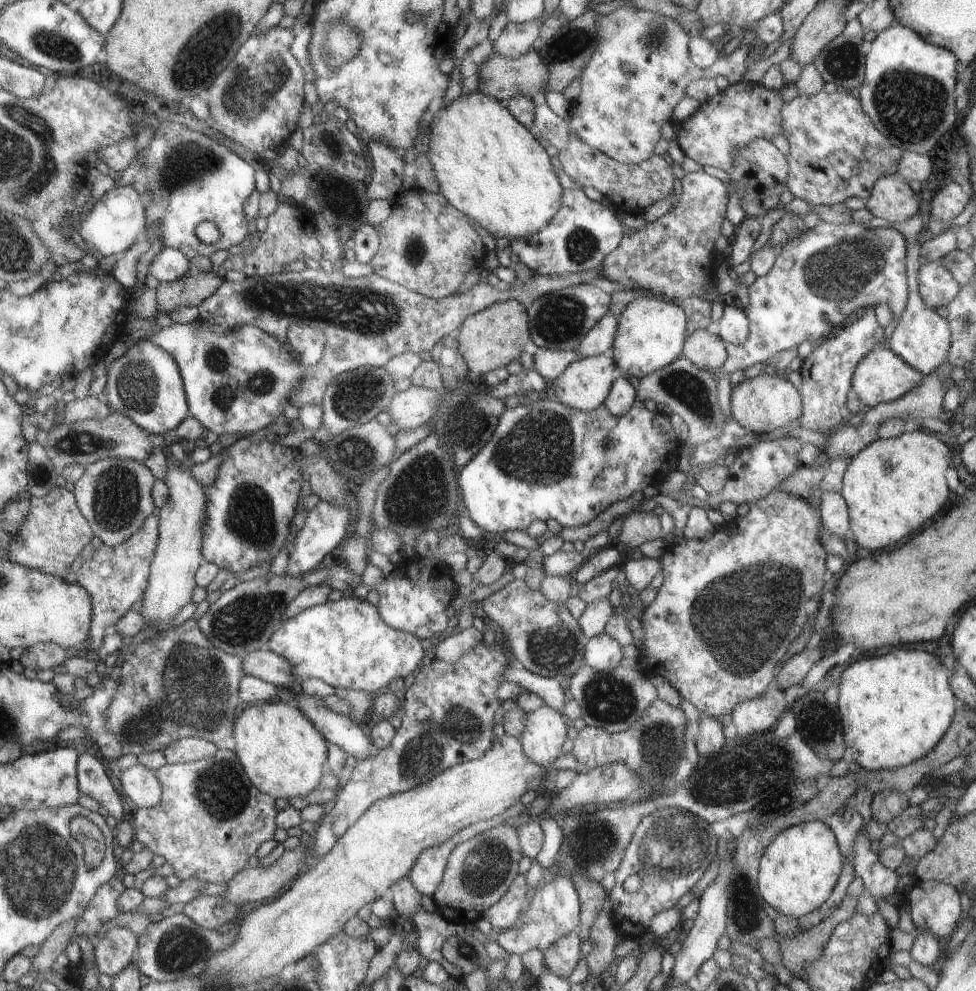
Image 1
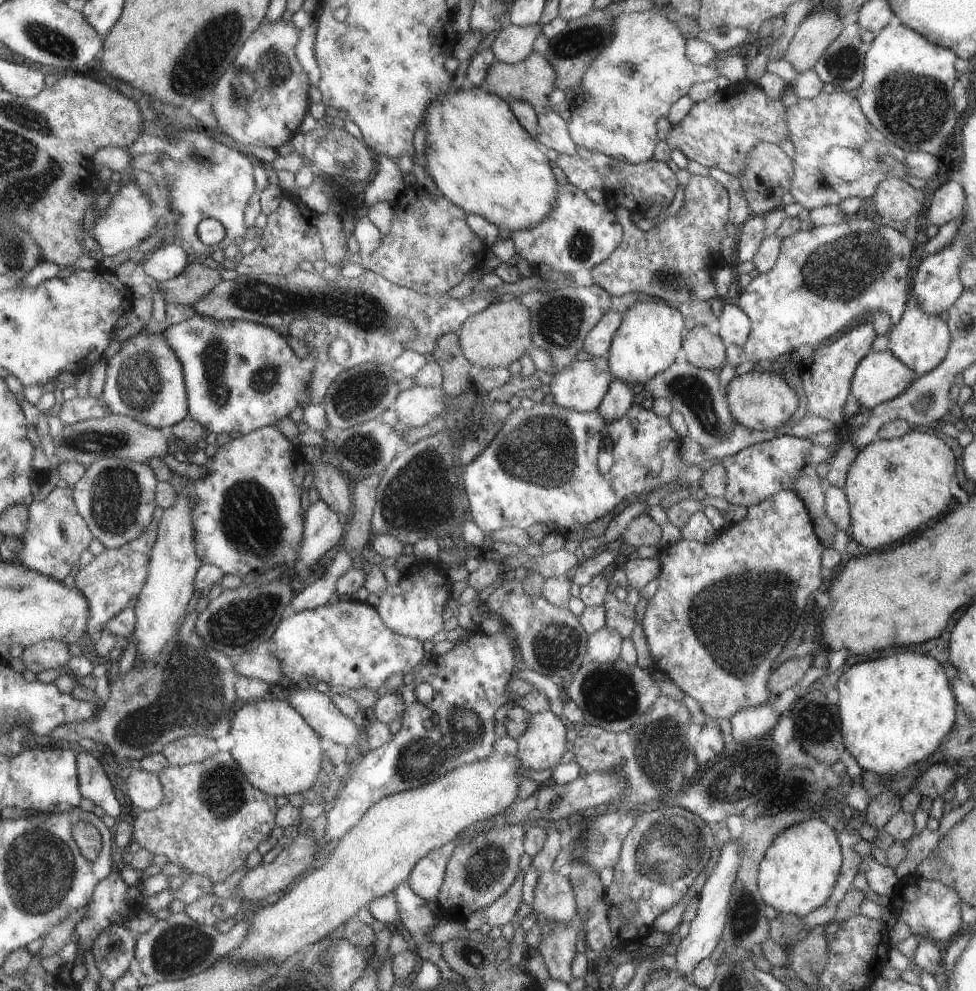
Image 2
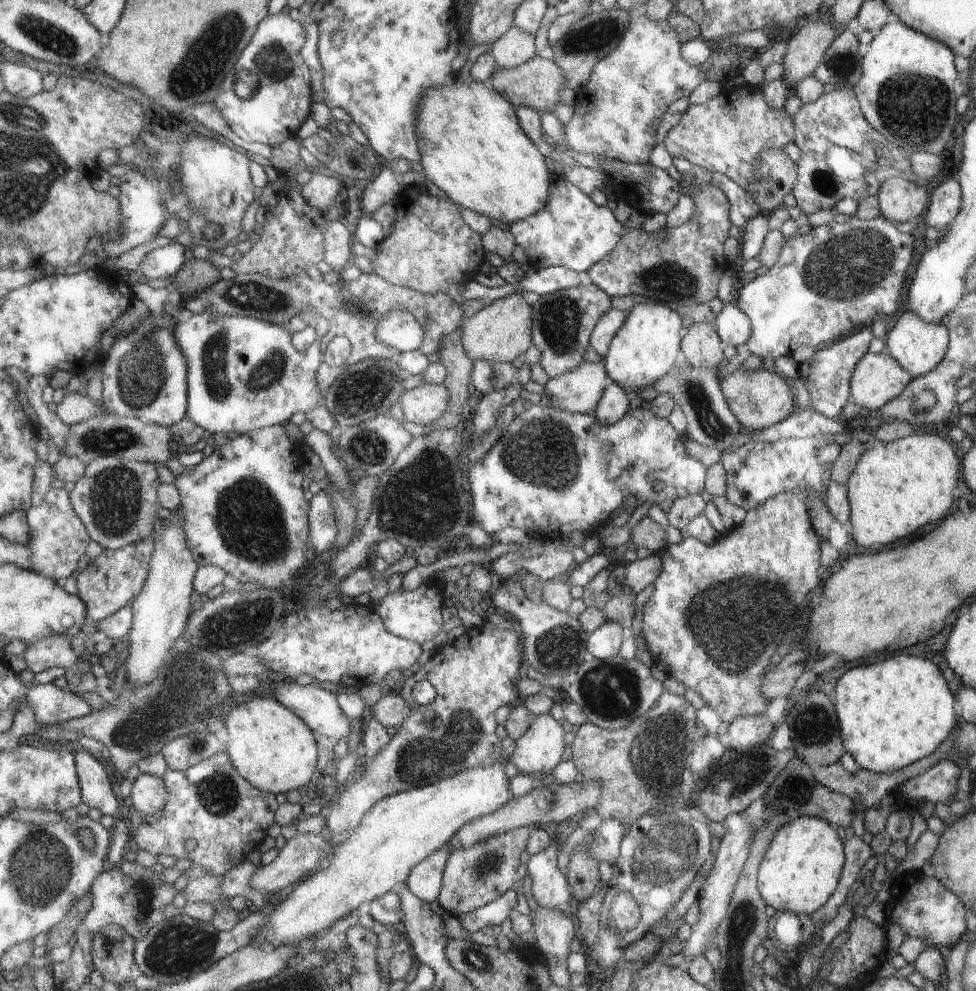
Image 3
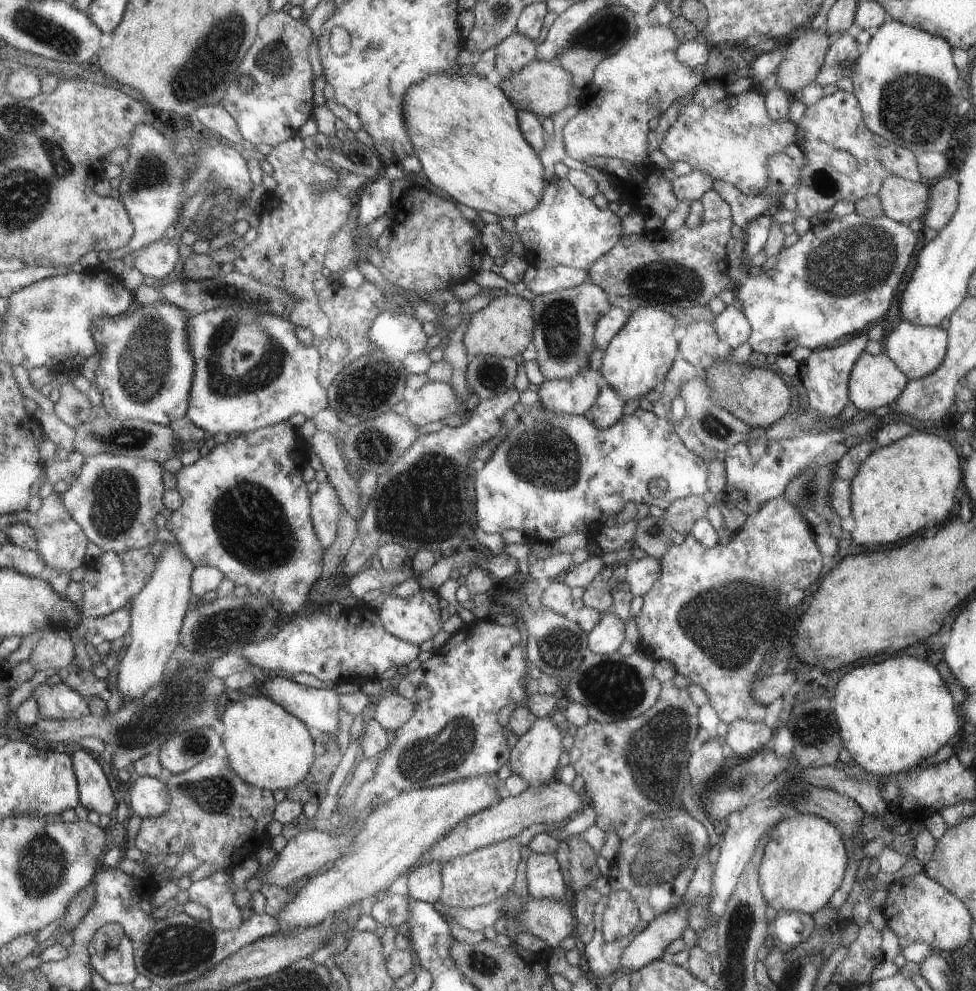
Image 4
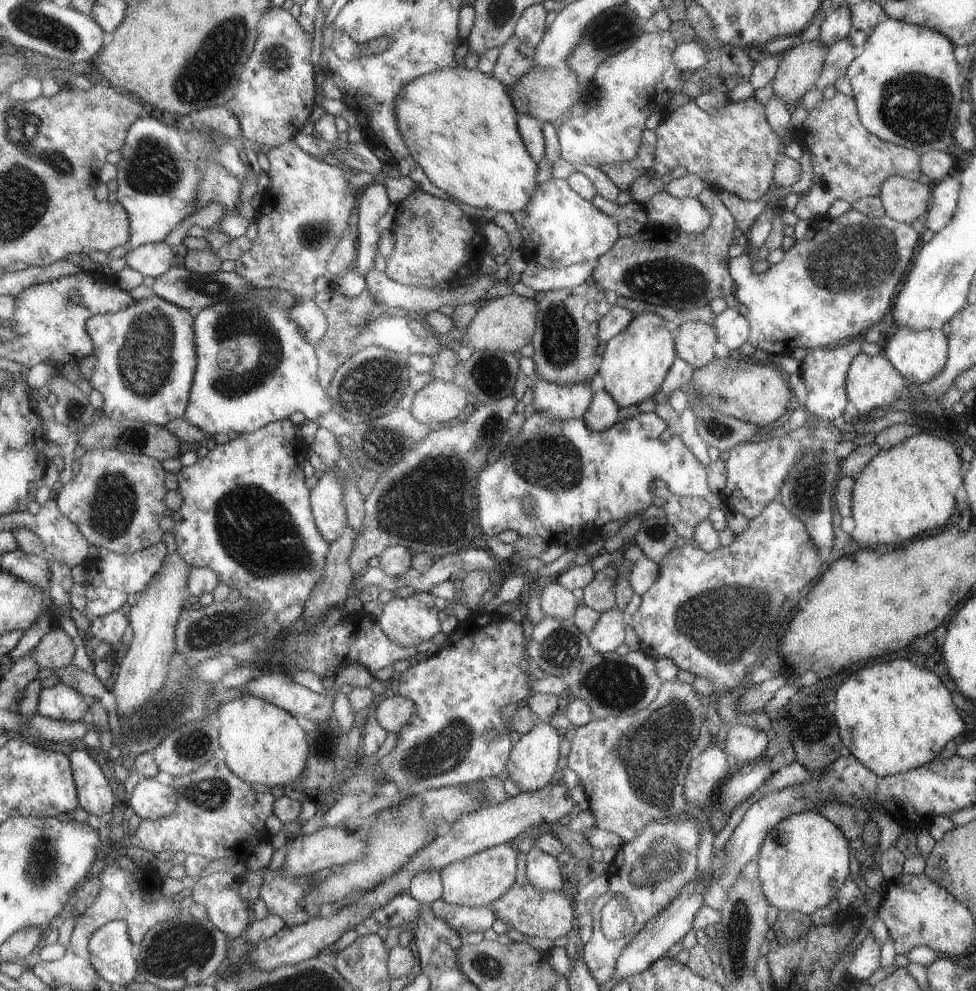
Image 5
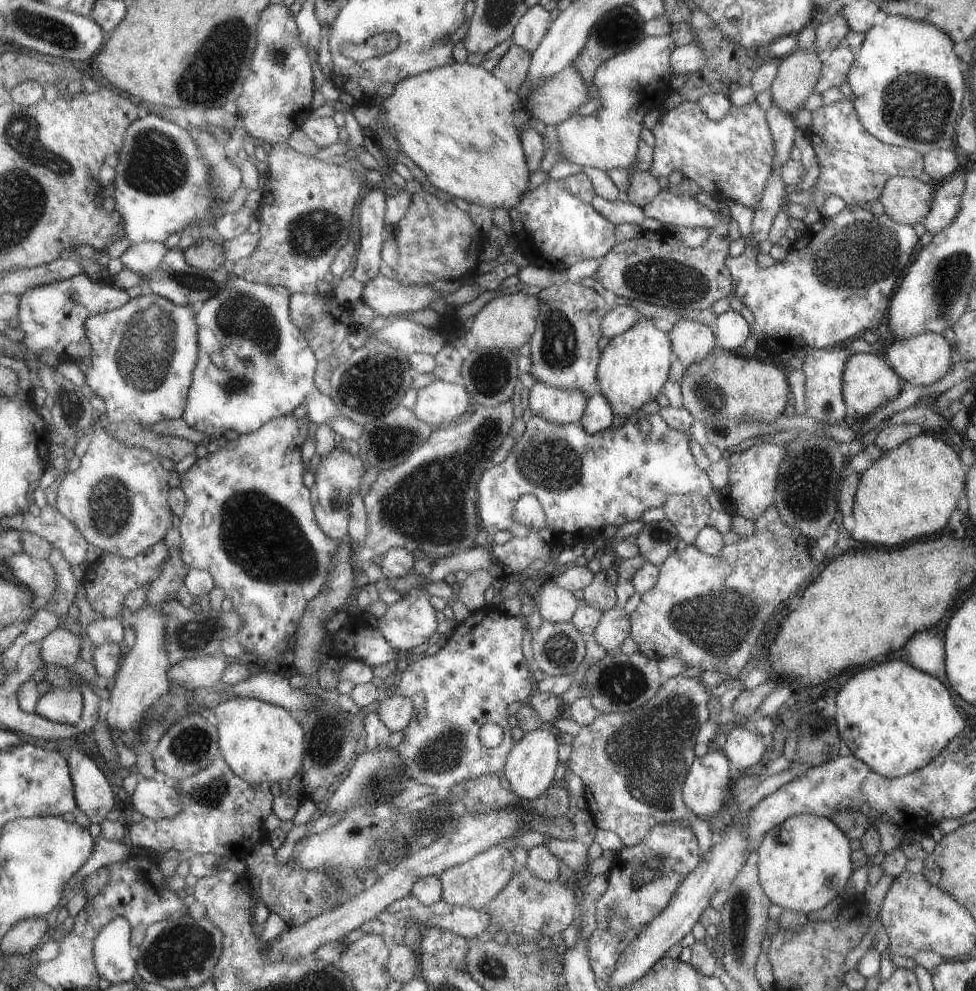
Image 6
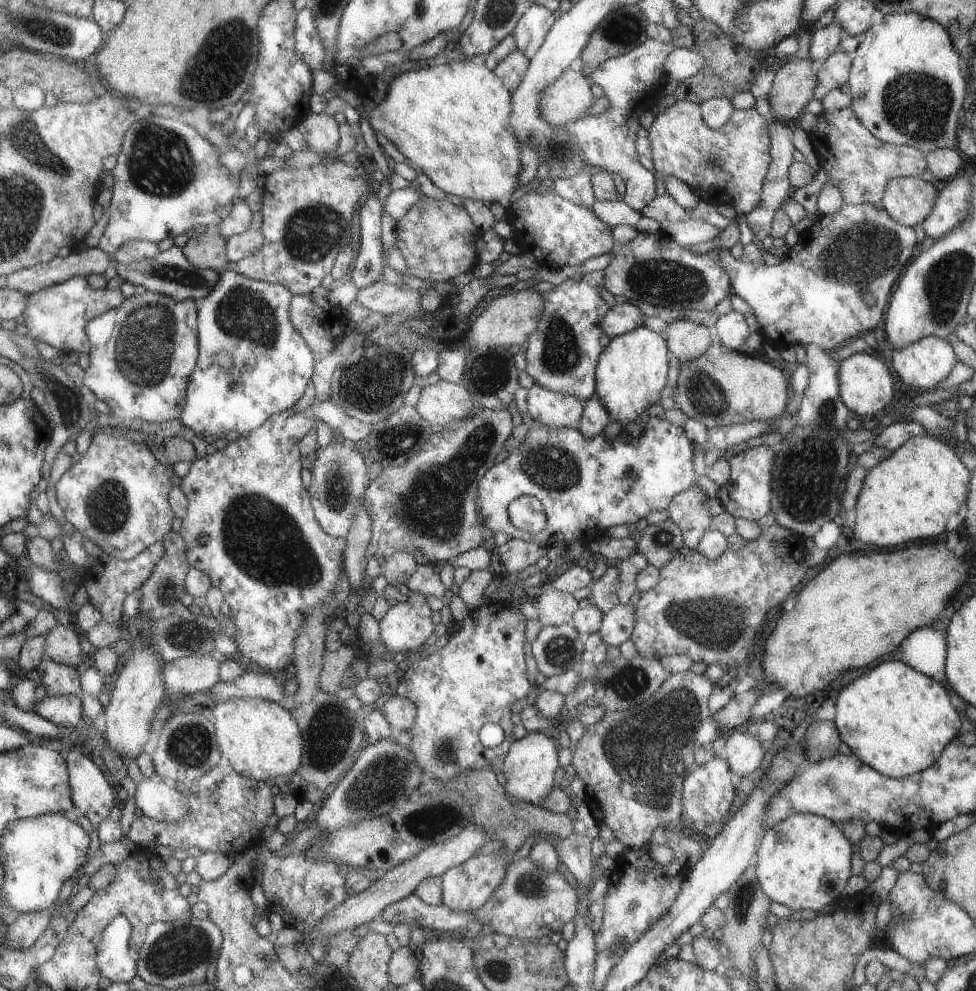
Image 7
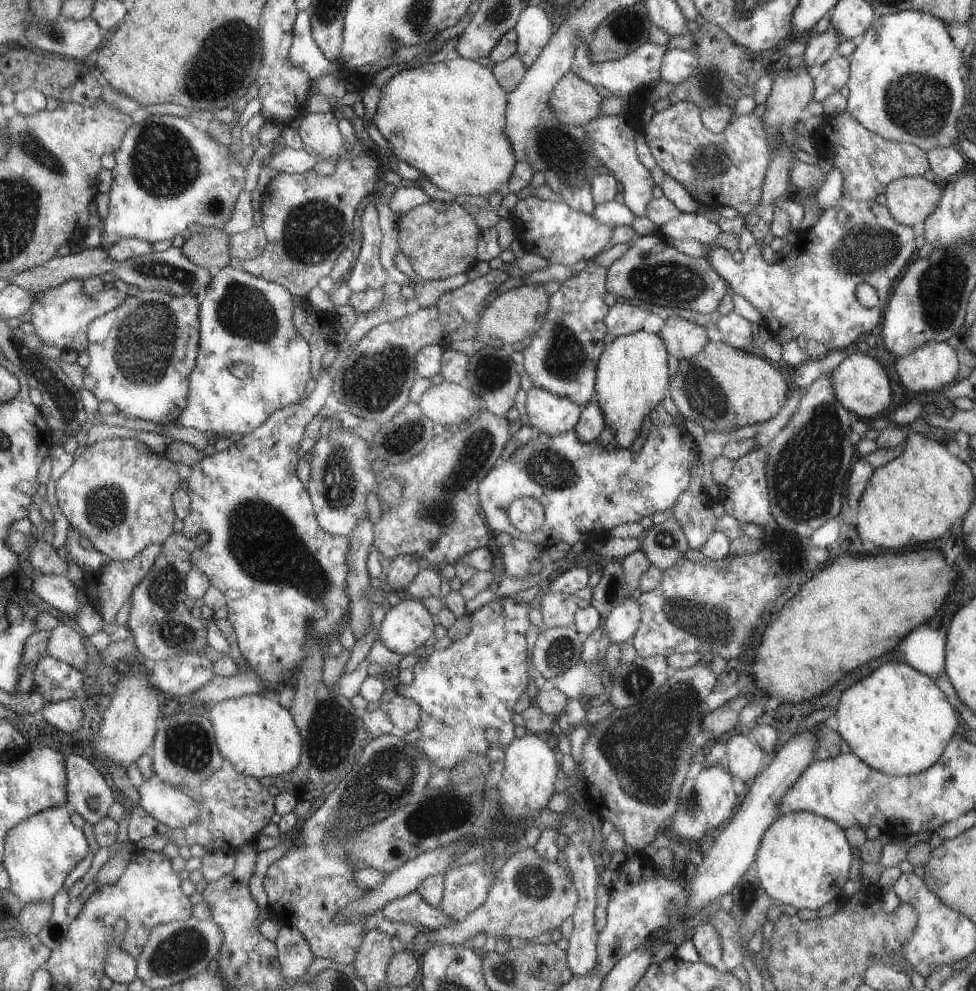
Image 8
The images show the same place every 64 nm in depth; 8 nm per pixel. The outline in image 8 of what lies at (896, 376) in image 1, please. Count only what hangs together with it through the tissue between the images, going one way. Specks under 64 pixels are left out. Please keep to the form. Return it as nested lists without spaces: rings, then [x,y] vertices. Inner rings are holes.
[[[850,354],[836,367],[832,374],[832,388],[838,402],[849,410],[854,418],[869,421],[880,416],[890,402],[892,390],[885,367],[871,354]]]

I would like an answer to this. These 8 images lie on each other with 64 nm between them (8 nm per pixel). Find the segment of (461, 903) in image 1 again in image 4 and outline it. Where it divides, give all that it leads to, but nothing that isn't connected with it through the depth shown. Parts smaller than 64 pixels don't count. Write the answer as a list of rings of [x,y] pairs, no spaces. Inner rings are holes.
[[[538,823],[522,830],[516,836],[502,840],[502,842],[489,844],[466,854],[466,856],[458,856],[458,858],[450,860],[448,864],[445,864],[443,872],[444,890],[441,901],[448,906],[471,908],[477,905],[489,905],[491,902],[505,897],[514,884],[516,866],[522,860],[520,850],[529,844],[537,834],[553,830],[549,825]]]

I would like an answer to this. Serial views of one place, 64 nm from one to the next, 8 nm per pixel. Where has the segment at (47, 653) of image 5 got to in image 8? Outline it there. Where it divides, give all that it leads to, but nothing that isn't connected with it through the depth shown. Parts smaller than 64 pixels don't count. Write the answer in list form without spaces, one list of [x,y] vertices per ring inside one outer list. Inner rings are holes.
[[[61,623],[53,630],[52,638],[49,642],[49,654],[78,668],[86,670],[88,664],[88,649],[86,642],[88,637],[68,624]]]

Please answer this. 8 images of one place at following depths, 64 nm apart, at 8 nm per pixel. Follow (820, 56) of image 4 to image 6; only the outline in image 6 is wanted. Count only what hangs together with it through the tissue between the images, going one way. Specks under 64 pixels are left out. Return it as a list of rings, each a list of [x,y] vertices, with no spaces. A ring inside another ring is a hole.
[[[814,43],[806,50],[797,48],[785,56],[769,88],[772,102],[786,114],[795,115],[804,106],[806,98],[815,91],[822,64],[814,50]]]

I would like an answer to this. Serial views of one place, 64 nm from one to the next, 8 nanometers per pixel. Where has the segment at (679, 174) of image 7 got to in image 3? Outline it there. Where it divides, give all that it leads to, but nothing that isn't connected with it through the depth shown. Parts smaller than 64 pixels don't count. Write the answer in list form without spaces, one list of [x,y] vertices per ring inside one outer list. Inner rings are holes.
[[[728,84],[723,86],[722,94],[710,102],[690,103],[680,122],[666,134],[663,143],[672,158],[686,158],[693,165],[727,176],[748,190],[750,182],[760,180],[760,150],[783,150],[786,145],[794,142],[794,135],[792,116],[785,110],[770,108],[759,85],[734,87]]]

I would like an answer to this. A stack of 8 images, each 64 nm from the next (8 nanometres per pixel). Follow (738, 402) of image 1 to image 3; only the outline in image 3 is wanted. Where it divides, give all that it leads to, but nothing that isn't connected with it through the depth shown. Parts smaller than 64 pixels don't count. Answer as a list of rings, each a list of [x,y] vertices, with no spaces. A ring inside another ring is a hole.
[[[696,323],[689,326],[688,333],[682,337],[680,344],[680,351],[684,353],[688,365],[707,369],[720,368],[718,382],[722,396],[742,426],[756,431],[764,430],[788,418],[794,411],[794,389],[787,384],[787,381],[766,369],[744,370],[739,367],[732,373],[726,373],[722,367],[726,362],[724,349],[724,343],[710,323]]]

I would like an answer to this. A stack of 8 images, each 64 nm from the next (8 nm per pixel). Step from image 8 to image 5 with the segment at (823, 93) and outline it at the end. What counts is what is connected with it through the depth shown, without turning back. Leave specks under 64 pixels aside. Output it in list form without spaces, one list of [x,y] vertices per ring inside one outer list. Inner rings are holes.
[[[849,35],[829,46],[815,87],[822,91],[827,86],[834,86],[840,78],[847,76],[848,66],[862,50],[862,46],[857,47],[852,44]]]

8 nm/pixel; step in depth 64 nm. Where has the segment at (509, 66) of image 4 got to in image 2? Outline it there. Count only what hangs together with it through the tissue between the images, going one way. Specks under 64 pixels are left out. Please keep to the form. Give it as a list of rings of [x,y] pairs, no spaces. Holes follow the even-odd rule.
[[[540,22],[532,26],[505,24],[489,47],[498,62],[516,64],[534,52],[534,40],[541,33]]]

